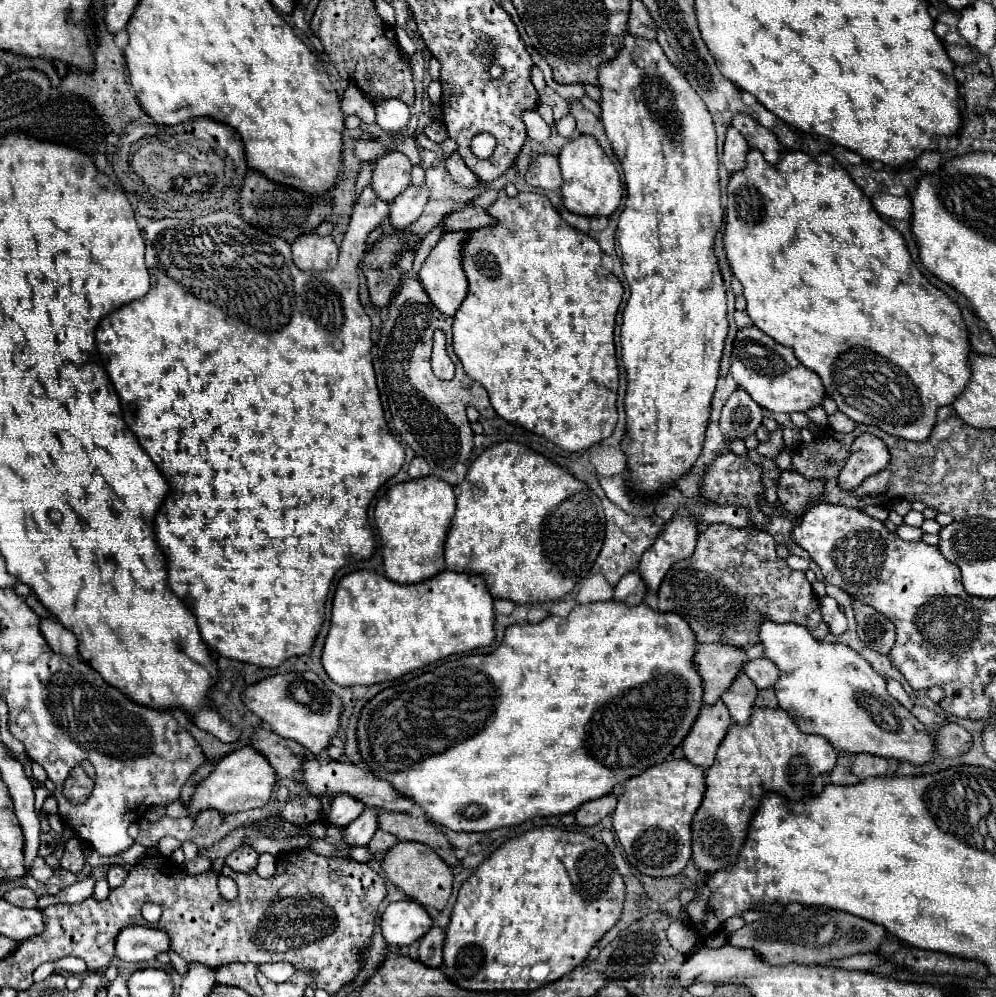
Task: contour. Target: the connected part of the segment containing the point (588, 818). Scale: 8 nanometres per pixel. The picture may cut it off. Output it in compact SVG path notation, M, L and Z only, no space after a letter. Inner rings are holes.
M609 794L591 802L585 802L583 806L577 808L575 812L575 820L579 826L595 826L599 824L605 816L609 816L617 806L617 796Z

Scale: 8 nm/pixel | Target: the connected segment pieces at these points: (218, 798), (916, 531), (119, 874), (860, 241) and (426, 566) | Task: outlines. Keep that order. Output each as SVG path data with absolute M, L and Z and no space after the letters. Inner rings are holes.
M253 746L237 748L231 754L223 756L217 762L215 770L209 774L209 778L205 778L197 786L193 800L187 806L187 812L199 814L203 810L219 810L221 814L235 814L241 810L263 808L273 794L275 782L277 782L277 774L273 772L273 766L265 760L265 756L257 748Z
M901 524L901 526L897 528L897 536L899 536L901 540L921 540L923 530L921 530L921 528L907 526L907 524Z
M109 864L107 870L107 882L111 888L117 888L123 884L123 880L127 878L127 868L123 864Z
M749 150L747 154L747 168L741 172L735 172L727 186L727 230L725 230L725 252L729 258L729 264L733 268L735 278L745 288L745 300L747 300L747 314L753 320L753 324L763 330L767 336L771 336L775 342L783 346L791 346L797 360L817 372L825 384L827 396L831 396L837 402L839 412L843 412L853 422L861 424L873 424L881 428L883 432L925 442L933 430L937 410L941 406L951 406L957 396L965 390L971 378L971 344L969 344L969 332L963 322L959 306L939 288L931 286L925 276L917 270L915 262L909 256L909 250L905 246L903 234L889 226L873 208L871 200L859 190L859 186L851 180L847 170L835 162L829 154L809 156L803 152L783 152L777 166L771 166L765 162L763 154L757 150Z
M437 476L393 486L375 506L375 526L381 538L385 574L399 584L417 584L445 570L443 546L455 514L453 486Z

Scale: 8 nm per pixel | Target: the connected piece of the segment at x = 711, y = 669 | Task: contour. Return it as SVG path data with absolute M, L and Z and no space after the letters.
M699 644L695 654L695 666L705 682L705 704L715 704L721 700L721 694L737 678L737 672L749 662L743 648L727 644Z

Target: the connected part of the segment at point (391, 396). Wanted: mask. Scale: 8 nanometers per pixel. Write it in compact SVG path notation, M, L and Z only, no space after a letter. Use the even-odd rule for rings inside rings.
M403 274L401 288L387 306L387 320L381 326L381 338L377 344L379 352L375 360L379 392L385 396L385 402L389 406L393 430L409 448L415 450L417 456L441 468L465 464L473 454L473 430L465 416L467 404L473 404L483 418L495 416L489 396L485 406L487 390L465 374L457 354L451 348L451 324L453 318L441 316L441 312L433 308L433 302L429 300L429 296L425 296L423 286ZM435 330L445 332L447 352L451 352L451 360L457 368L455 378L449 382L439 380L431 370L429 358Z

